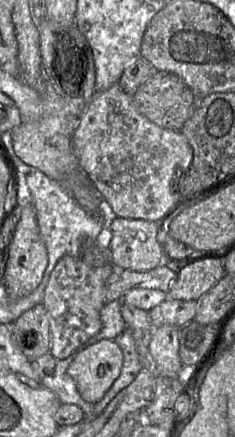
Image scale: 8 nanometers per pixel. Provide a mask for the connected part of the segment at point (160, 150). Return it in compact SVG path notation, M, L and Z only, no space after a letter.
M118 83L102 92L95 92L85 112L79 120L79 125L72 136L72 148L78 158L81 168L87 173L92 182L101 193L106 205L107 214L110 217L120 217L126 219L140 219L158 222L164 214L176 203L180 197L179 181L181 176L189 169L192 159L193 150L189 145L186 137L180 130L169 130L154 124L143 116L135 107L132 95L125 93Z

